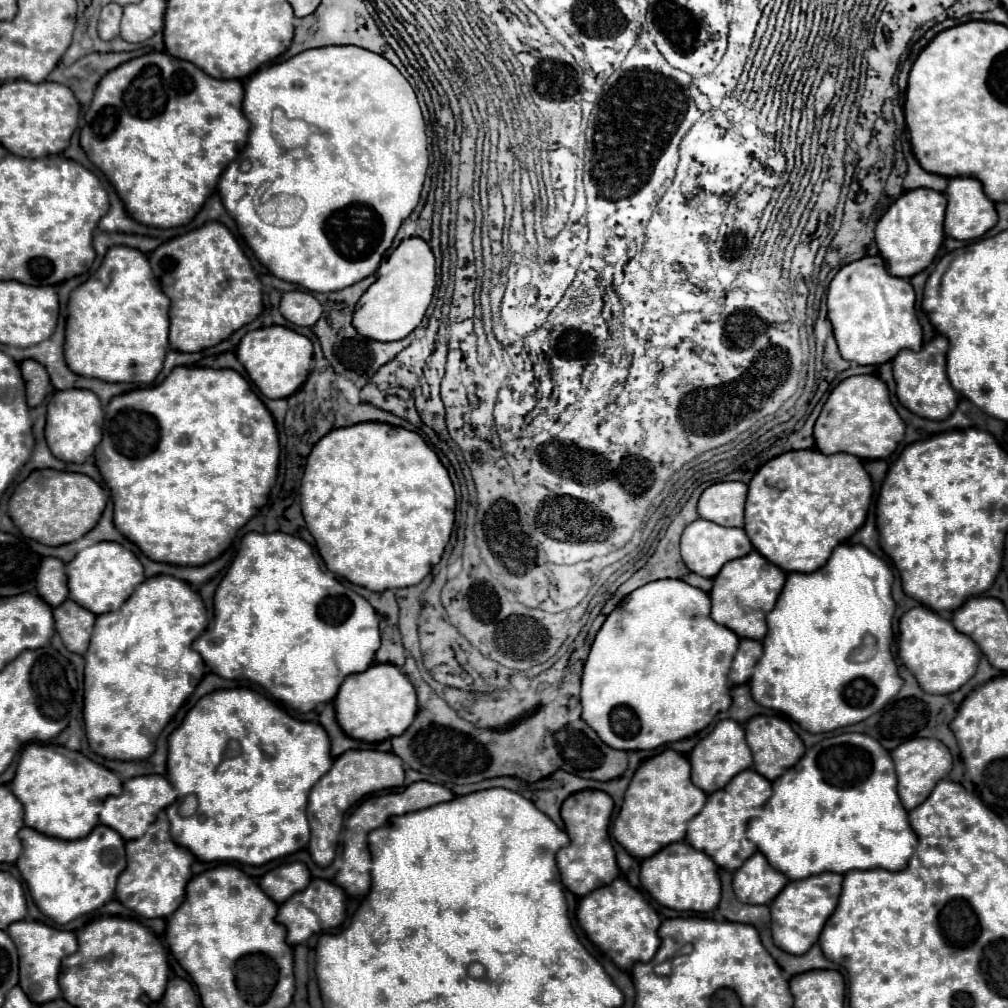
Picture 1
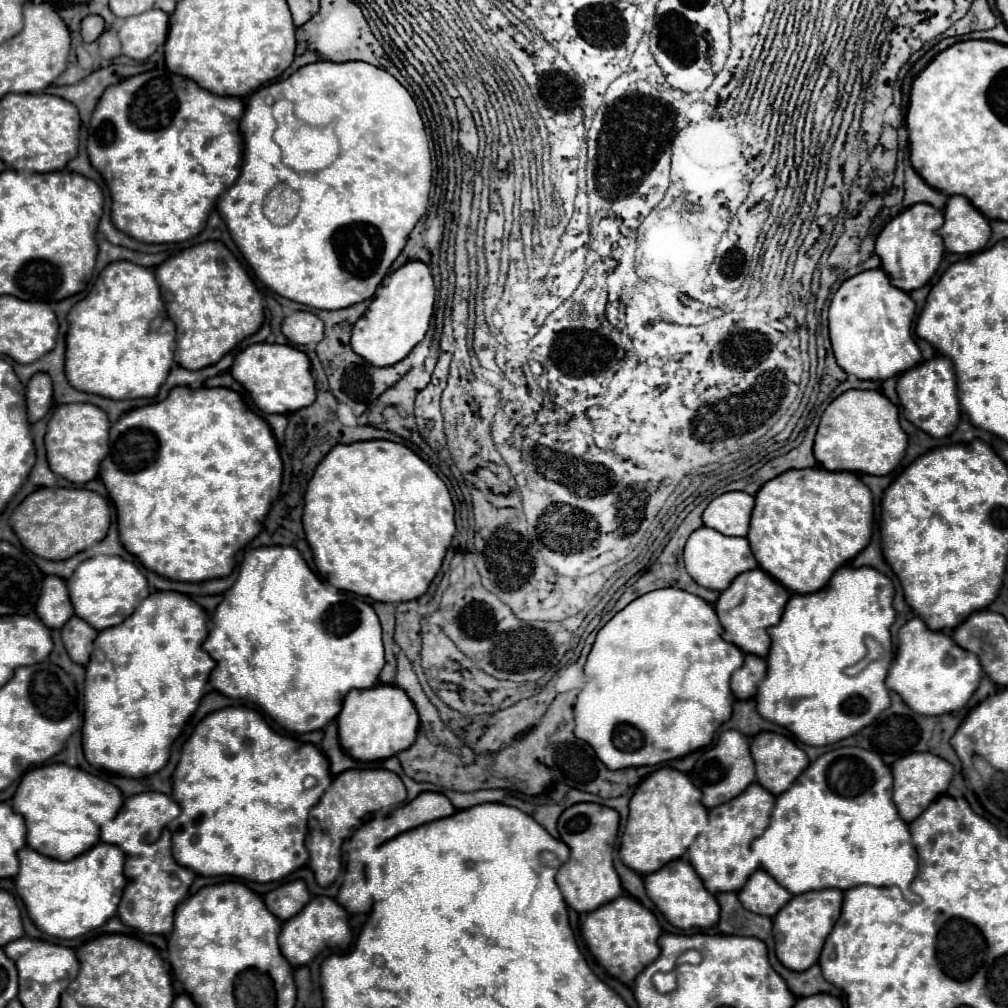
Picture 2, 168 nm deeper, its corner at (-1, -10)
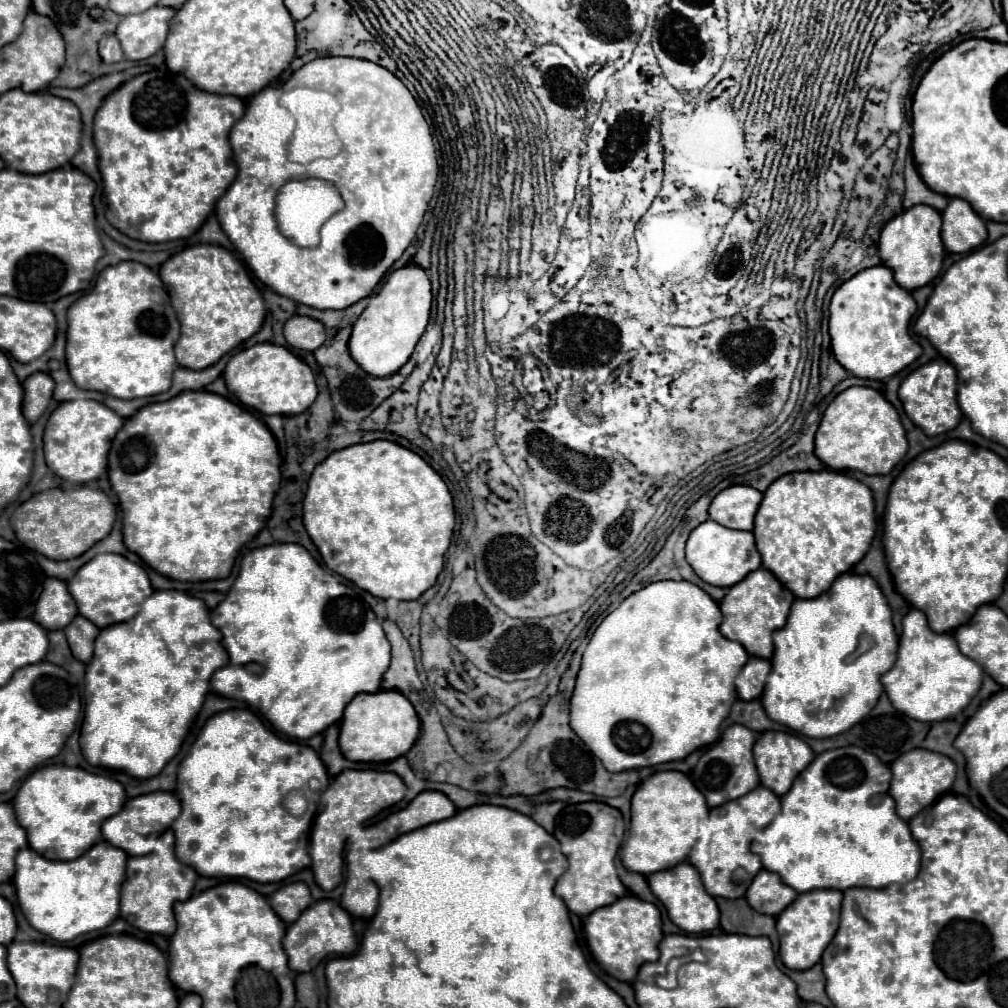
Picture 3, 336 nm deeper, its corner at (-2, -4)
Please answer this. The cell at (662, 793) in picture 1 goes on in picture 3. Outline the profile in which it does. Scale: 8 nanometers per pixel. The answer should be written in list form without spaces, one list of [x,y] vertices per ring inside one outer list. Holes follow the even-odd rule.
[[[660,771],[642,781],[632,797],[632,823],[628,841],[622,845],[620,859],[632,873],[650,875],[672,869],[688,857],[688,851],[698,841],[700,823],[708,817],[710,807],[704,795],[680,771]]]

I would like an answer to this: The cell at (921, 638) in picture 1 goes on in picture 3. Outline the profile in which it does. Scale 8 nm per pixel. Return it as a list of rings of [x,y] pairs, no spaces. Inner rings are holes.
[[[912,609],[902,621],[898,659],[894,667],[880,677],[880,683],[896,711],[916,721],[934,723],[962,713],[978,693],[982,677],[984,671],[980,665],[960,653],[952,635],[932,633],[924,613]]]

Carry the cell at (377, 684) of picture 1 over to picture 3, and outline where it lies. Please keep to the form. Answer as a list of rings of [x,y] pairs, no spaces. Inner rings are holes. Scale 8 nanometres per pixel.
[[[396,691],[360,693],[346,707],[340,723],[340,749],[342,755],[358,763],[380,763],[394,761],[410,751],[420,733],[420,721],[412,703]]]

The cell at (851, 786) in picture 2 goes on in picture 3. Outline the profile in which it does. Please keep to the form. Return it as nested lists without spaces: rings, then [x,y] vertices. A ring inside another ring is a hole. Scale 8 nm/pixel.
[[[842,747],[824,751],[818,755],[800,777],[796,777],[792,789],[782,797],[782,811],[766,829],[762,829],[752,851],[760,855],[764,869],[780,875],[784,885],[806,893],[812,889],[838,889],[852,887],[884,889],[894,883],[908,883],[920,871],[920,847],[910,835],[908,823],[896,815],[892,797],[886,795],[892,773],[876,755],[860,747]],[[874,795],[884,795],[878,803],[872,803]]]

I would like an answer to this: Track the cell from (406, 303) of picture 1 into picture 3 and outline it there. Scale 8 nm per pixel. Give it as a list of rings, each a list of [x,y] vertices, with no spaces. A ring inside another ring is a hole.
[[[412,265],[390,273],[390,277],[382,283],[378,293],[370,297],[368,307],[354,323],[352,337],[348,343],[352,359],[372,377],[394,375],[414,353],[414,347],[426,329],[430,305],[430,281],[422,267]]]

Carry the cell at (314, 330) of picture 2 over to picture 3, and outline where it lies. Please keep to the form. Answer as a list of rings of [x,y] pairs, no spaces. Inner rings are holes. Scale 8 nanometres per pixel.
[[[294,315],[284,325],[284,337],[286,337],[288,345],[294,349],[314,351],[324,343],[326,333],[324,333],[324,325],[320,325],[320,321],[302,317],[302,315]]]

